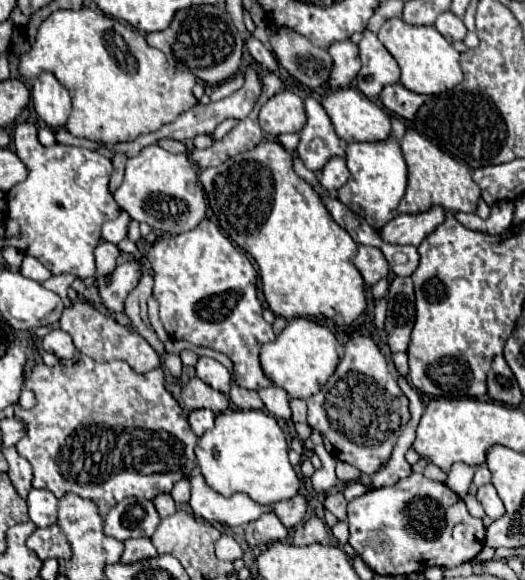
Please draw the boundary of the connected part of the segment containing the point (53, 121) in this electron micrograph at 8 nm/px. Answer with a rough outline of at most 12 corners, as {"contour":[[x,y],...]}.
{"contour":[[52,73],[32,85],[36,115],[52,129],[66,125],[72,103]]}

